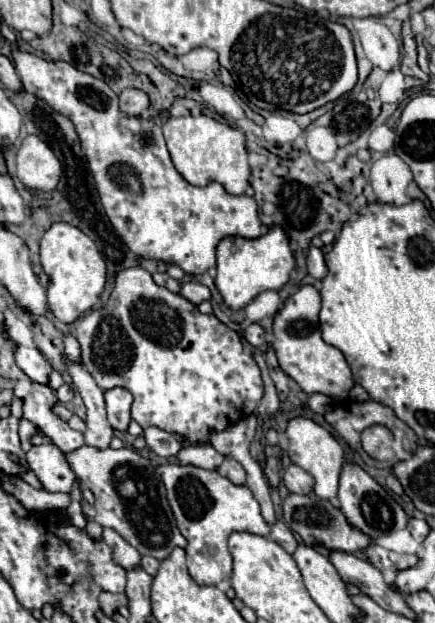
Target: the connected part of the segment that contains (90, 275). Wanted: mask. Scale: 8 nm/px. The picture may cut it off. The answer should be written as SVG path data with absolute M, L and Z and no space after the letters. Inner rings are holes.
M66 222L52 224L40 240L40 262L50 278L46 290L48 306L60 322L74 322L100 300L106 284L106 262L96 244L84 232L80 232L80 228Z

